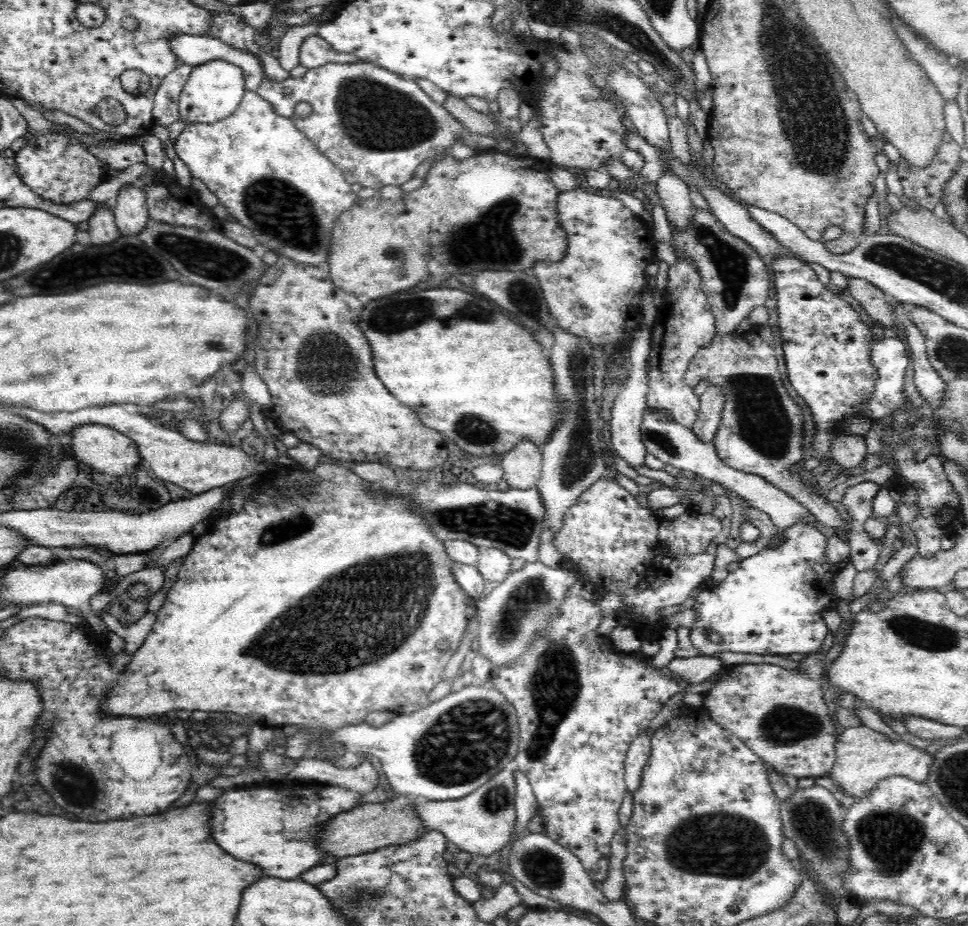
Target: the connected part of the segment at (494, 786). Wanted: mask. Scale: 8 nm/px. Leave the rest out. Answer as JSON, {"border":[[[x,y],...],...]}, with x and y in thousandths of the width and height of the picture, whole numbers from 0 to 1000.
{"border":[[[521,830],[519,834],[515,834],[512,836],[512,838],[509,838],[500,849],[496,849],[496,851],[492,852],[490,855],[483,856],[483,860],[479,860],[479,862],[474,862],[473,864],[432,864],[430,865],[430,870],[428,870],[428,876],[432,878],[432,882],[436,884],[436,889],[438,889],[438,893],[440,893],[441,897],[455,897],[458,902],[461,902],[461,905],[463,907],[464,911],[468,911],[471,915],[471,918],[478,919],[480,923],[485,922],[495,922],[496,924],[504,924],[505,922],[508,922],[509,920],[518,919],[527,907],[533,907],[529,906],[528,901],[530,897],[530,892],[533,888],[533,876],[532,876],[532,860],[533,860],[533,846],[532,846],[533,839],[531,839],[531,834],[525,833],[524,830]]]}

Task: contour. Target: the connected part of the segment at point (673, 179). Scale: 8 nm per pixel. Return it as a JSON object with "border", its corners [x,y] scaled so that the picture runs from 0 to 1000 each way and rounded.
{"border":[[[694,185],[684,187],[677,199],[679,199],[681,221],[688,229],[691,242],[701,251],[709,251],[719,229],[719,222],[712,213],[711,201]]]}

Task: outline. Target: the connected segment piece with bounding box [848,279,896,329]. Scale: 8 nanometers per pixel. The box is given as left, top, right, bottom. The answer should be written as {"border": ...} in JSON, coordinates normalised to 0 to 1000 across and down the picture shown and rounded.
{"border":[[[876,301],[876,306],[877,322],[898,347],[907,348],[913,355],[926,354],[925,339],[913,314],[890,301]]]}

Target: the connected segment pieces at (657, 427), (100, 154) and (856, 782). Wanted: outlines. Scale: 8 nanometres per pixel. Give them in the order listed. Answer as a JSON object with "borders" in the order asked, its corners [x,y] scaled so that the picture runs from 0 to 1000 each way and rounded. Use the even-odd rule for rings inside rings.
{"borders":[[[[670,441],[665,443],[661,462],[663,462],[661,467],[663,477],[667,481],[669,490],[681,495],[688,502],[716,510],[731,518],[739,519],[740,523],[747,524],[750,528],[754,528],[754,530],[758,530],[760,535],[769,539],[779,550],[794,556],[800,567],[806,572],[818,570],[818,568],[829,566],[829,564],[843,570],[849,570],[849,566],[835,552],[835,549],[831,548],[831,544],[826,544],[817,535],[804,528],[804,525],[795,523],[795,521],[786,514],[752,503],[742,492],[738,477],[730,478],[725,476],[725,474],[721,474],[714,462],[700,458],[700,456],[696,456],[693,452],[678,449],[670,445]]],[[[110,152],[106,158],[89,157],[89,161],[97,167],[97,170],[105,173],[118,183],[129,183],[142,175],[150,175],[149,156],[146,153],[120,154],[118,152]]],[[[887,783],[873,786],[866,794],[863,806],[864,824],[855,839],[866,846],[874,857],[884,864],[895,860],[908,842],[918,838],[934,837],[946,844],[956,844],[961,836],[964,816],[934,800],[921,800],[915,794],[897,784]]]]}

